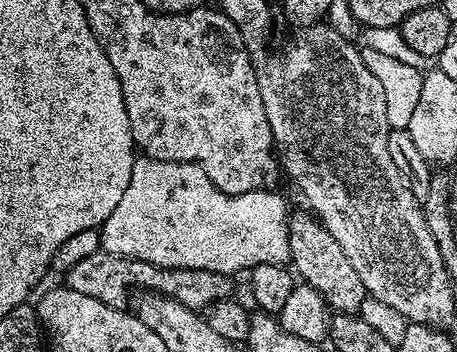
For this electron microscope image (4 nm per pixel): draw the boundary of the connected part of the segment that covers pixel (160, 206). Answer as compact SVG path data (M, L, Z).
M144 155L138 156L133 163L133 170L131 171L131 183L127 183L127 191L123 191L123 199L119 199L119 204L116 205L115 211L111 211L111 215L107 218L105 222L101 225L100 230L88 229L87 231L79 232L77 235L73 235L71 239L67 239L66 243L63 243L63 246L56 252L56 255L53 257L52 270L58 273L64 273L83 259L89 258L91 255L100 252L100 249L104 250L107 253L114 253L120 257L133 257L133 258L144 258L144 259L156 259L161 263L187 263L187 265L193 268L195 271L211 271L217 273L224 273L228 275L236 275L235 273L241 273L244 271L251 271L257 265L268 265L270 263L275 265L284 265L288 266L290 264L289 256L291 255L291 247L289 246L289 214L291 212L290 206L285 206L285 201L280 197L279 194L273 193L277 191L270 191L269 189L256 189L255 191L247 191L243 195L227 195L223 191L219 191L219 187L215 187L215 183L211 183L211 179L207 179L207 171L203 171L203 167L199 167L196 163L179 163L178 161L156 161L150 157Z

